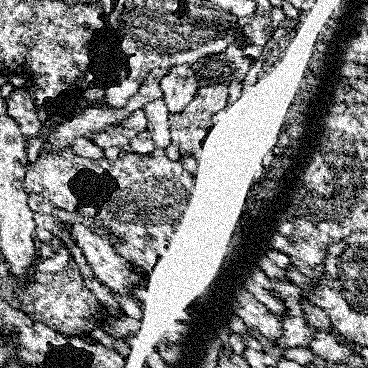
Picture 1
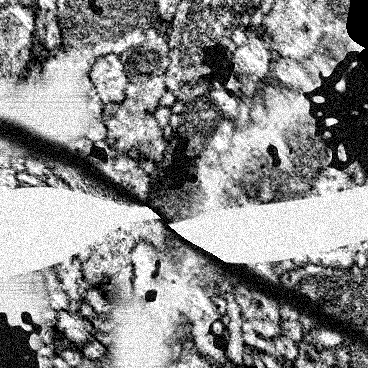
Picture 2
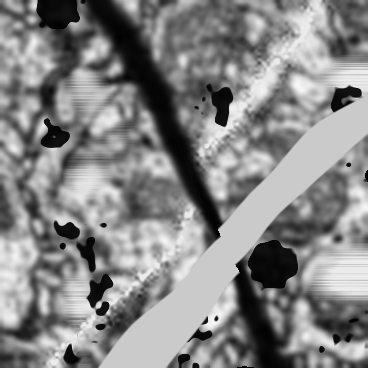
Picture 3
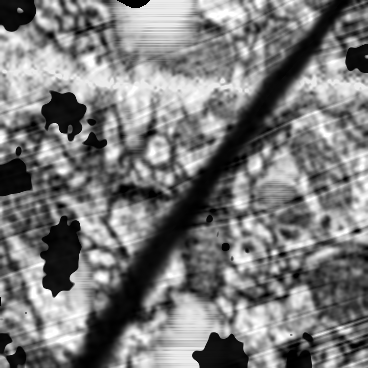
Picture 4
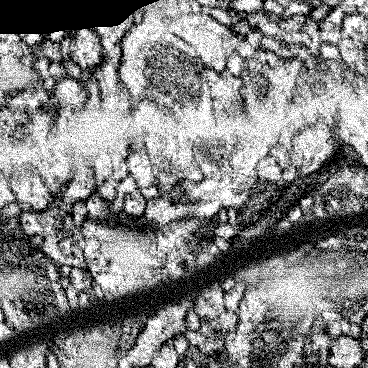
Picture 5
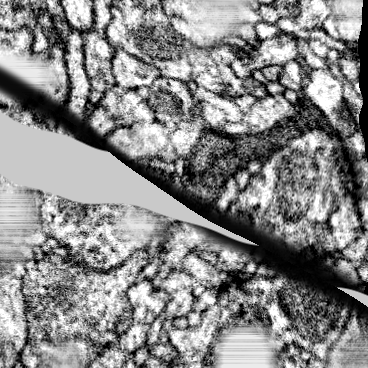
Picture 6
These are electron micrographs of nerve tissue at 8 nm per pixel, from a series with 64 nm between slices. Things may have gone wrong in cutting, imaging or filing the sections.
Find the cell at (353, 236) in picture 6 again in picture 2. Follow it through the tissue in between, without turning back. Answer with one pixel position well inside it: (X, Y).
(300, 153)

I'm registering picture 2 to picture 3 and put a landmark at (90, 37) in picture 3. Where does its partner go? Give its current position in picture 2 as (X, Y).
(46, 32)

